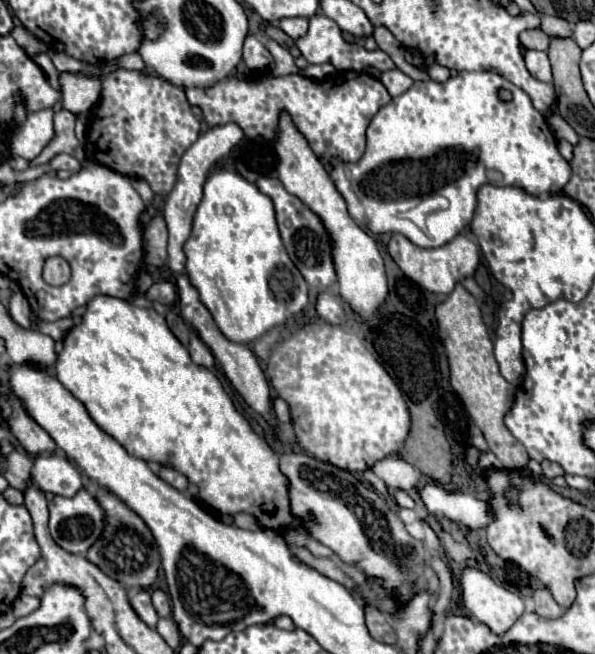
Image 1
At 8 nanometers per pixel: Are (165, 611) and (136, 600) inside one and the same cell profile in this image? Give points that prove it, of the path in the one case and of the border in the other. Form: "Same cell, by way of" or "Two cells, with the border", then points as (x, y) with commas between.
Two cells, with the border (150, 592), (153, 607), (155, 607), (155, 611), (157, 611), (160, 618)

